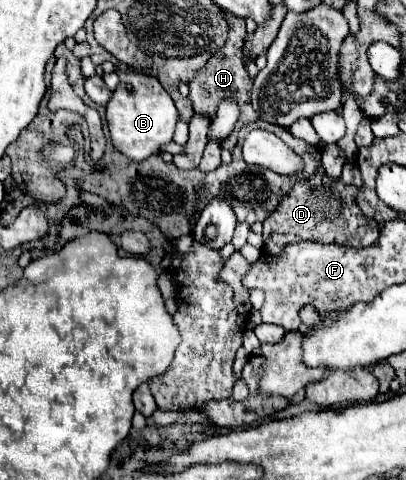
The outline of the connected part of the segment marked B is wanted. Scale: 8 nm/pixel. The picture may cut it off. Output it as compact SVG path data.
M122 73L120 75L120 85L116 87L116 91L112 93L112 99L106 105L106 121L108 121L108 129L112 135L112 145L124 153L126 157L130 157L132 161L144 161L150 155L158 155L160 147L164 147L166 143L172 141L174 137L174 127L178 121L178 111L174 107L172 97L166 93L166 89L160 85L160 81L156 77L144 75L144 73Z

